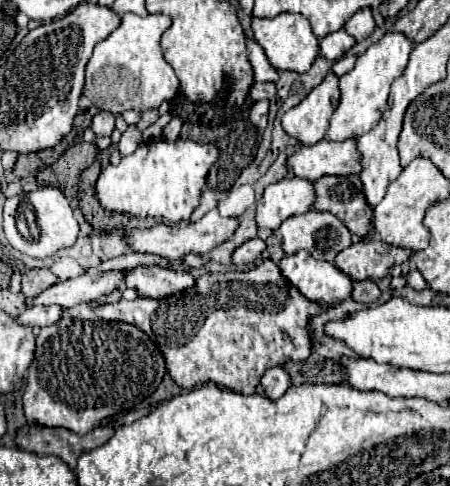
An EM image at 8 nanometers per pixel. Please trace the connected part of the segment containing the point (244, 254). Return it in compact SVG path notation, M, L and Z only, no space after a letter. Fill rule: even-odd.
M260 237L250 239L250 241L246 241L244 245L240 245L240 247L234 251L232 261L234 261L234 265L238 265L238 267L248 265L248 263L256 261L256 259L262 255L264 249L266 249L266 243L264 243Z

